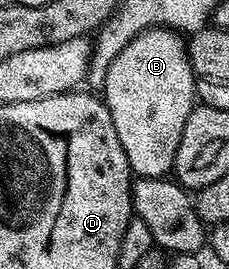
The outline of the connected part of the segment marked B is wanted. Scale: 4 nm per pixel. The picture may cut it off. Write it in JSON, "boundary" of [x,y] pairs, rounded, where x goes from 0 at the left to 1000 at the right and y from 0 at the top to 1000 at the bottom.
{"boundary":[[[646,104],[520,186],[459,279],[450,368],[476,401],[485,454],[502,454],[502,498],[520,498],[520,528],[537,528],[537,572],[555,572],[563,628],[603,658],[734,658],[755,639],[782,513],[799,513],[799,468],[817,468],[856,349],[860,297],[795,123],[751,104]]]}

